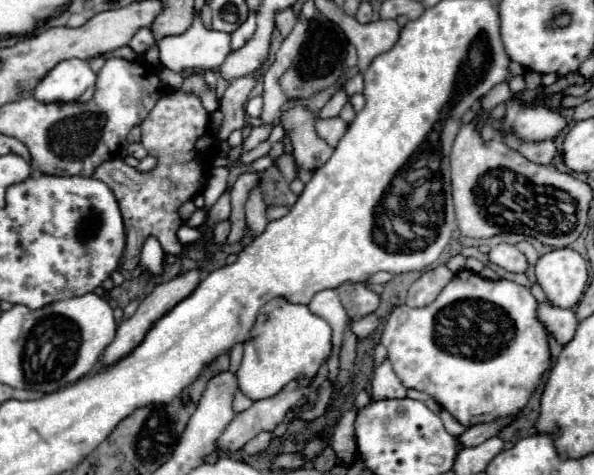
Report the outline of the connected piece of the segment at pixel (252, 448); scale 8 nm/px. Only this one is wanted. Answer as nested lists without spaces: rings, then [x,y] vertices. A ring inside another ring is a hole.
[[[260,431],[256,437],[252,437],[252,439],[242,447],[242,453],[254,455],[254,453],[264,451],[268,445],[270,445],[270,433],[268,433],[268,431]]]

